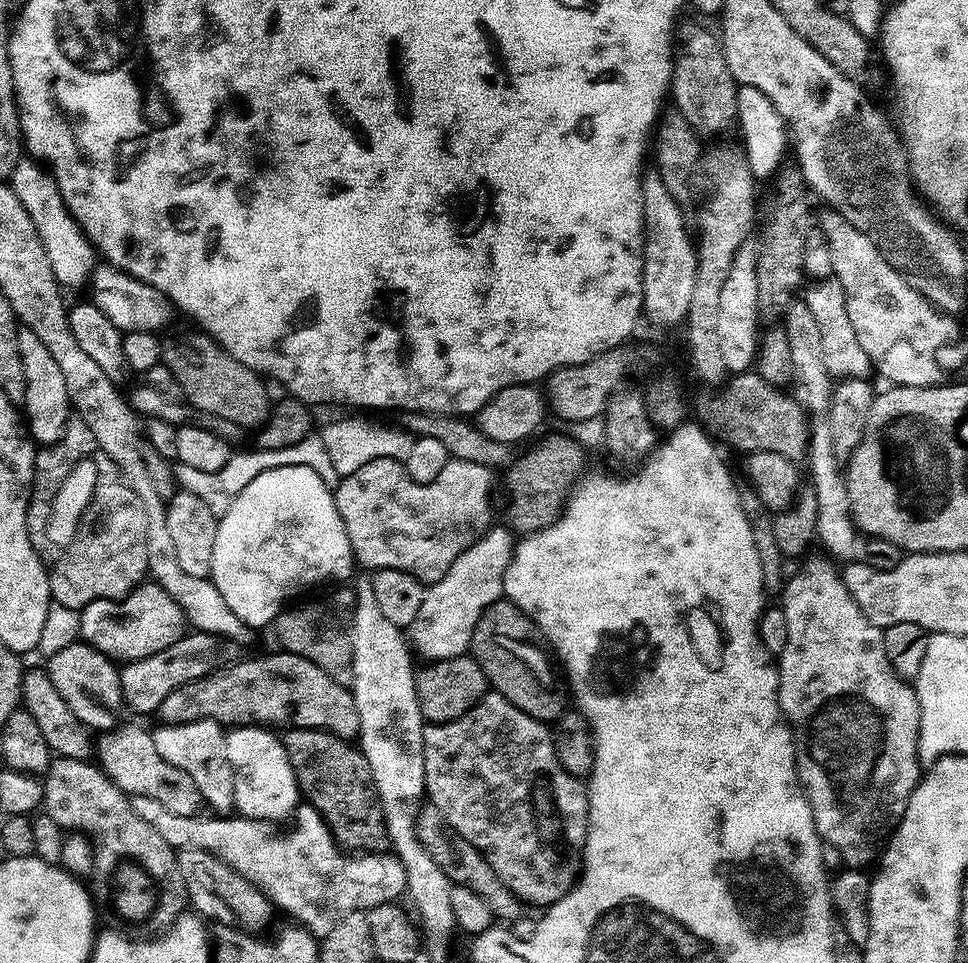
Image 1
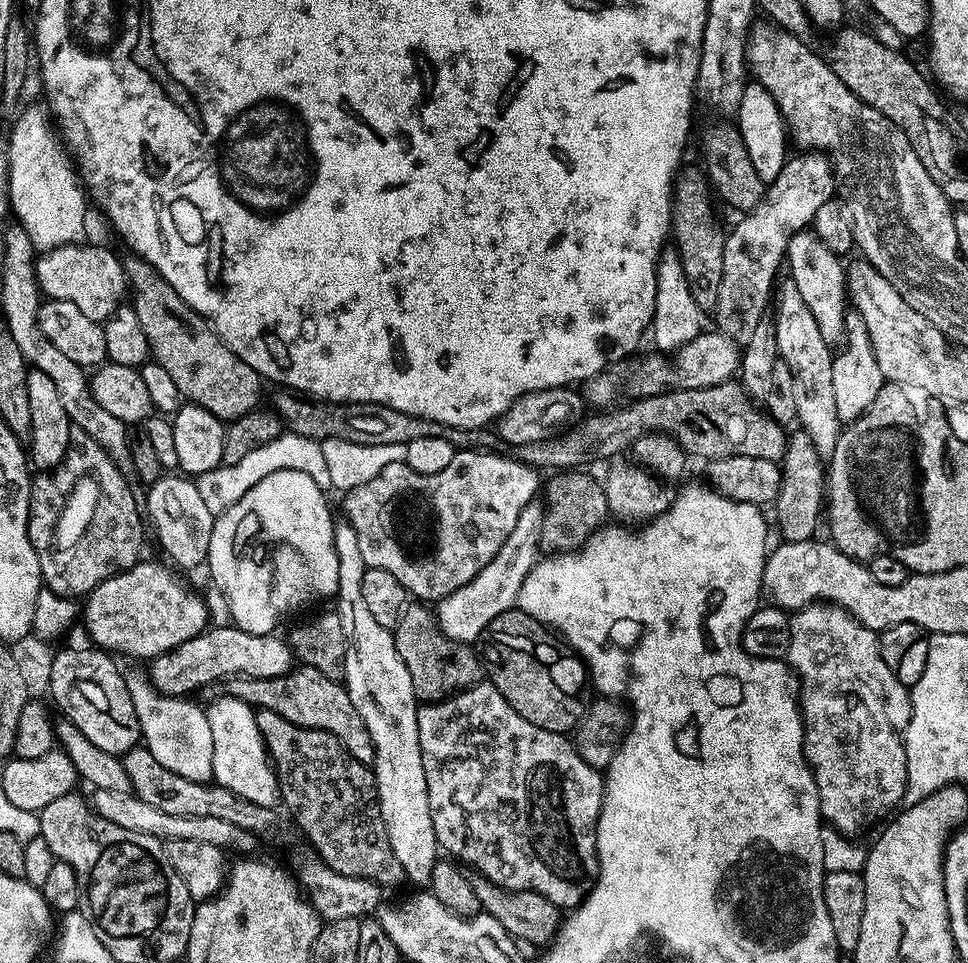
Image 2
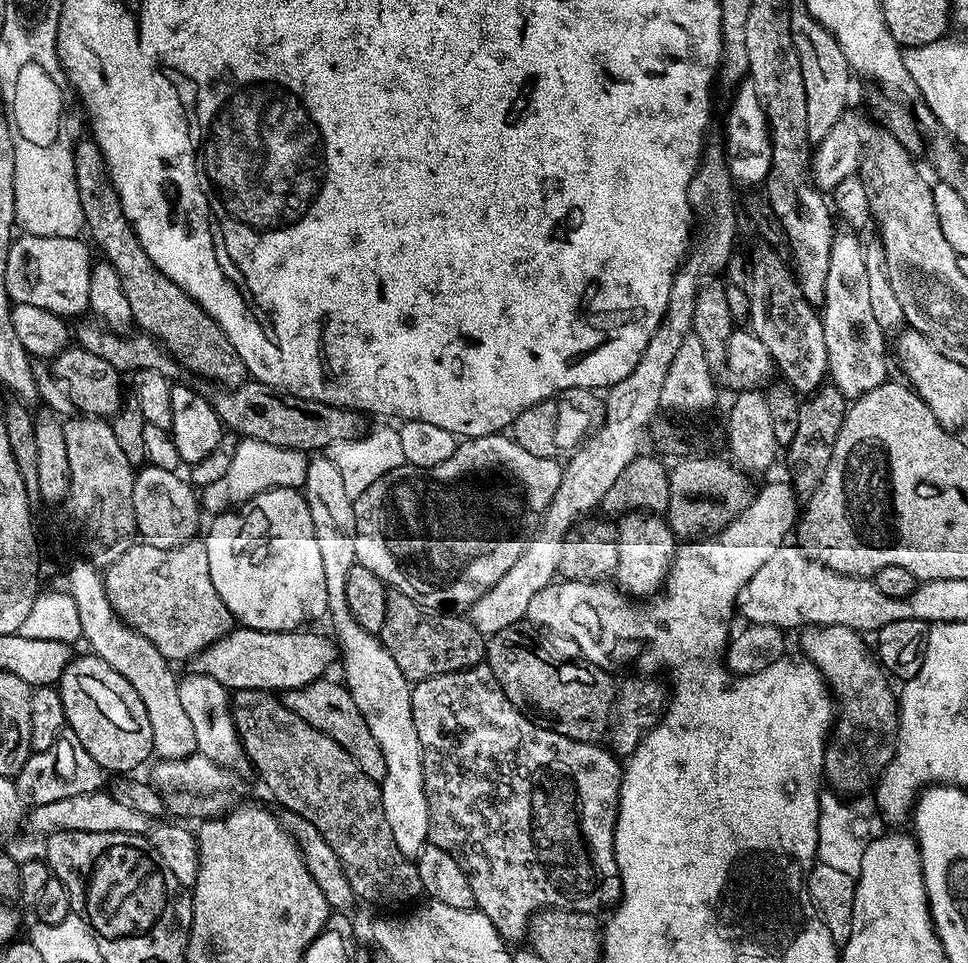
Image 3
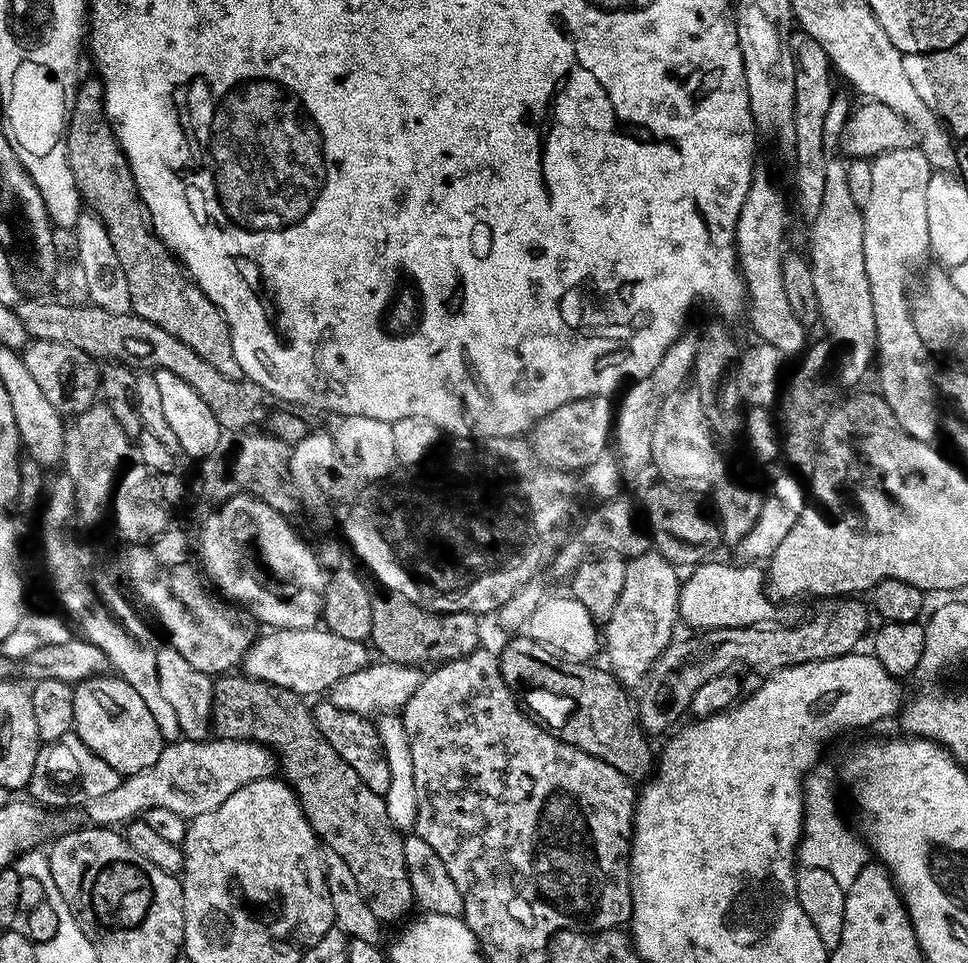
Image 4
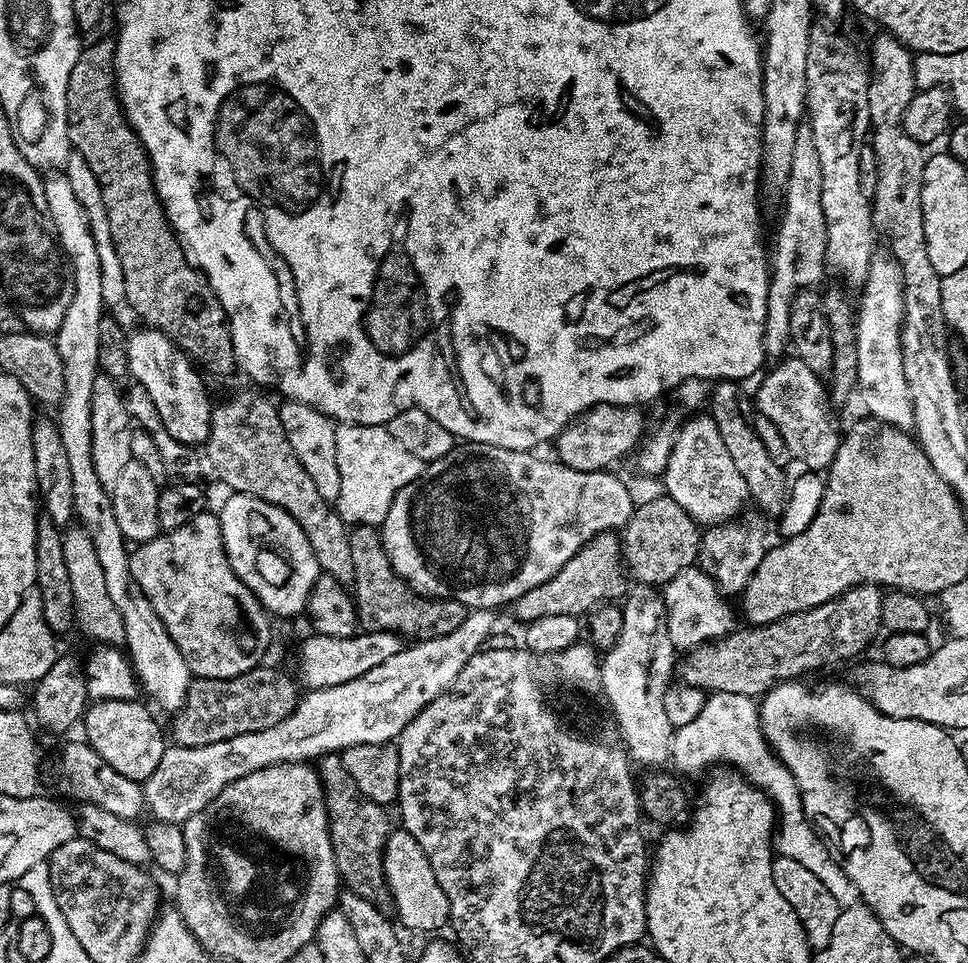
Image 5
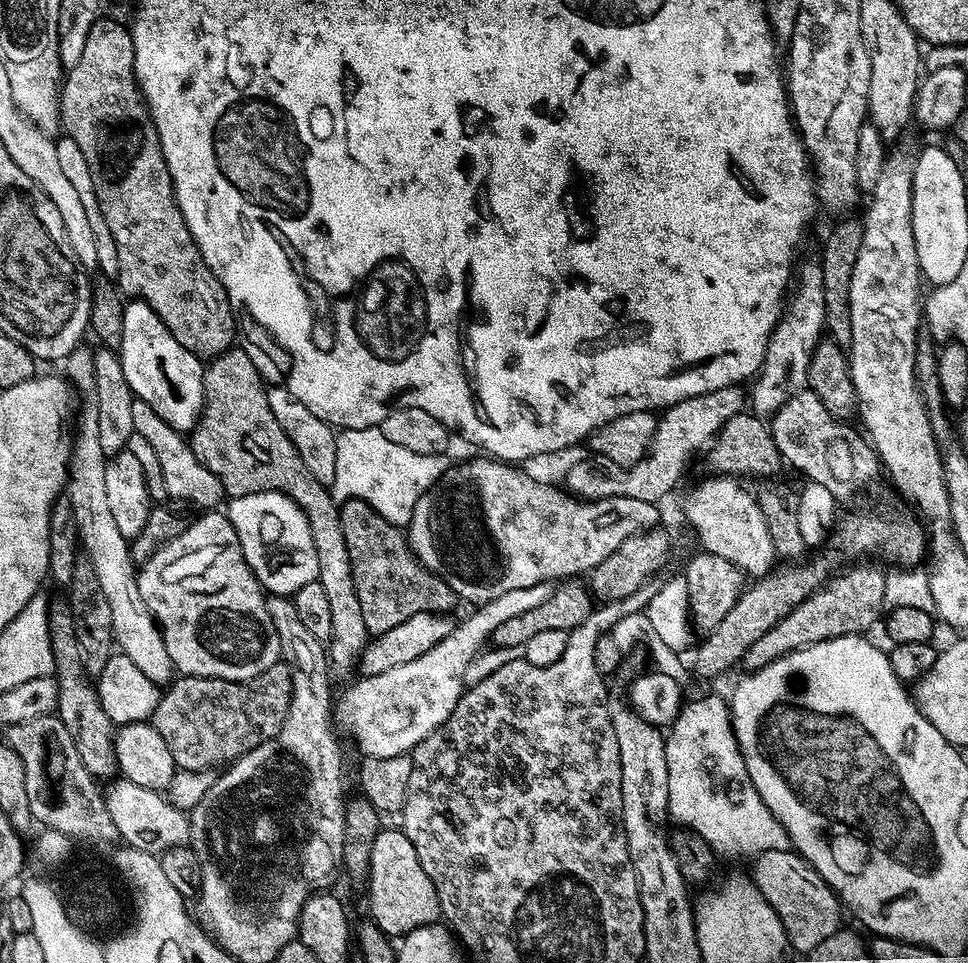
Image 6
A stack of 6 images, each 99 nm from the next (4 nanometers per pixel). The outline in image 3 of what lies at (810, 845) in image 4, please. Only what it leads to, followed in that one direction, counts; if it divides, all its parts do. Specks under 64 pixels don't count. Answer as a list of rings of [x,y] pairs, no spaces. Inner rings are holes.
[[[821,791],[819,798],[818,846],[817,861],[853,878],[860,875],[863,855],[866,849],[882,835],[885,835],[886,825],[881,818],[873,795],[860,794],[853,797],[852,805],[849,799],[838,795],[835,791]]]

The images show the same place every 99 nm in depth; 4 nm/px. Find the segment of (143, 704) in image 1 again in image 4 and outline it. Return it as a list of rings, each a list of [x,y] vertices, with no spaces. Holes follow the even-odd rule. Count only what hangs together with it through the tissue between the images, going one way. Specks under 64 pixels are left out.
[[[320,626],[281,628],[259,635],[242,661],[243,673],[258,681],[290,689],[301,696],[329,691],[342,677],[368,666],[369,647],[361,640],[341,638]]]

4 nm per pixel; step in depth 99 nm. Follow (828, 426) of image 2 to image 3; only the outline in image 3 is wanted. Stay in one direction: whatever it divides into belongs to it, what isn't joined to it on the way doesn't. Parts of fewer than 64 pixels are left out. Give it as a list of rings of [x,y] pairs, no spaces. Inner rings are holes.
[[[756,248],[746,272],[749,298],[747,323],[750,330],[770,350],[773,365],[787,385],[800,394],[811,394],[825,383],[828,373],[825,335],[821,313],[804,297],[805,289],[796,281],[789,261],[772,248]]]

